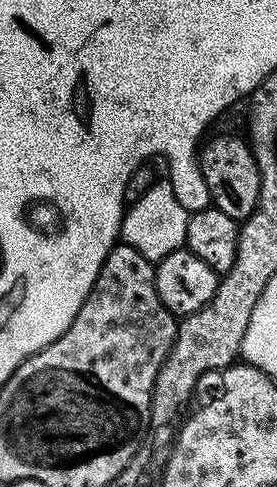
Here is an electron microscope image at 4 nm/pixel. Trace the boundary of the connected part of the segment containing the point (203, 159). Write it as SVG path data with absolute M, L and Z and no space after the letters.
M244 136L212 137L204 142L199 153L203 189L209 192L213 200L210 202L223 211L223 215L231 215L233 221L243 222L256 211L259 203L259 167L255 163L255 155Z

